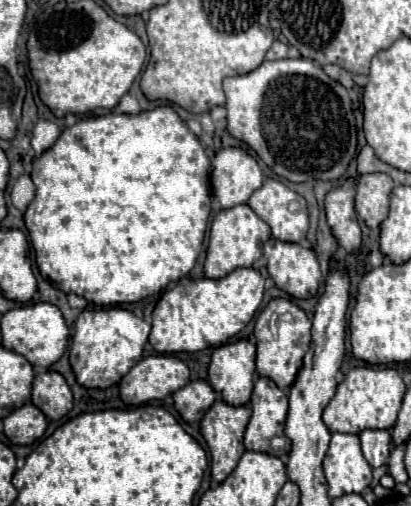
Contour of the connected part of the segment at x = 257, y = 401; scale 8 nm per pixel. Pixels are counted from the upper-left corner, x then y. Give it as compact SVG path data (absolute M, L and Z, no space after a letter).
M258 378L250 398L252 418L244 434L246 450L272 452L270 440L282 436L288 414L288 396L270 378Z

